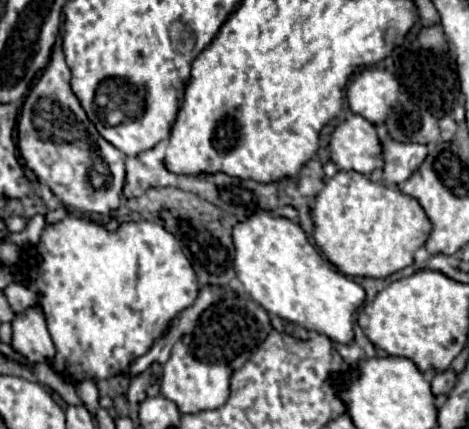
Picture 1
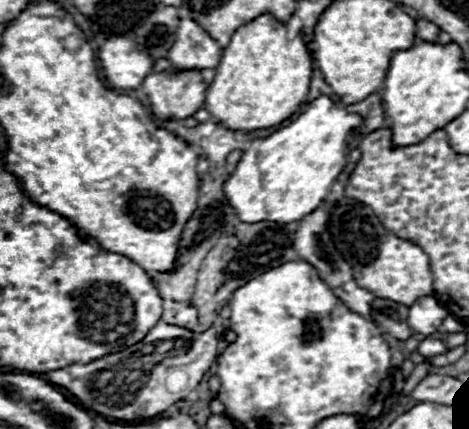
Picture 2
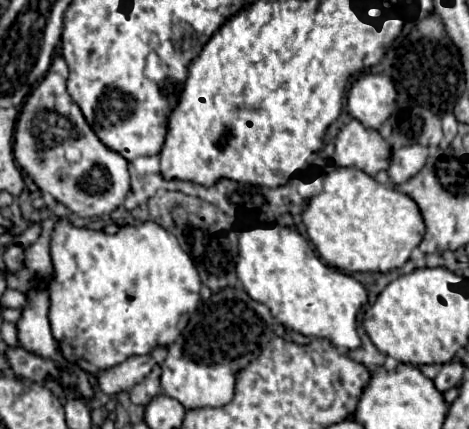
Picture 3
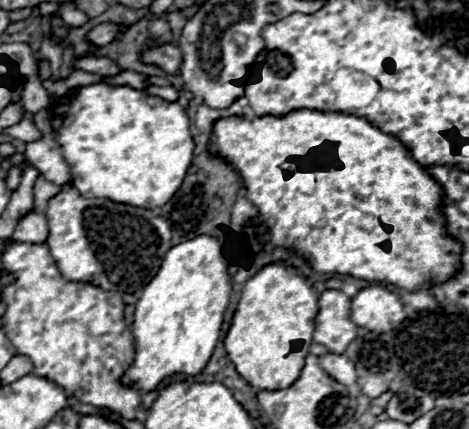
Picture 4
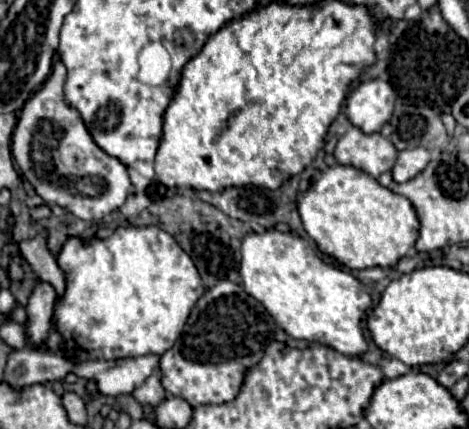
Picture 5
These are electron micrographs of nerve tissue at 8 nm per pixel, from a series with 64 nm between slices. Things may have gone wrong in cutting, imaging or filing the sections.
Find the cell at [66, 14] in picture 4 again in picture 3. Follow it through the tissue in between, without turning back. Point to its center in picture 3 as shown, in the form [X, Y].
[12, 299]

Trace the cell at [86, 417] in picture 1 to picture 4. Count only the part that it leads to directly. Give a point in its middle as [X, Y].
[9, 116]

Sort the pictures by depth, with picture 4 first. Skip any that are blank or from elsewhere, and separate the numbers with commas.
4, 5, 3, 1, 2

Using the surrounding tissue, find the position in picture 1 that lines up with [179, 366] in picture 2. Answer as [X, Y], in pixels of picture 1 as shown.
[78, 173]

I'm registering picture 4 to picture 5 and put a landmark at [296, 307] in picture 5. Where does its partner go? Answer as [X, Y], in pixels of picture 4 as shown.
[166, 302]

